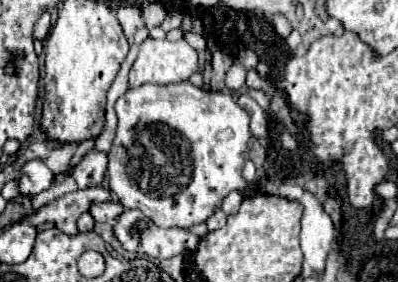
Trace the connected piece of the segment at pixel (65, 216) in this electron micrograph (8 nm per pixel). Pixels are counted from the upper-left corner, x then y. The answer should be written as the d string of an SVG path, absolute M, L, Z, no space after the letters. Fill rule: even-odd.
M91 186L91 188L85 188L85 190L75 190L71 194L65 194L57 200L53 200L53 202L49 202L39 212L31 214L27 220L33 222L35 226L43 224L43 222L53 222L65 234L75 236L77 218L83 212L87 212L91 208L91 204L109 202L109 200L111 200L109 190L105 190L103 186Z

